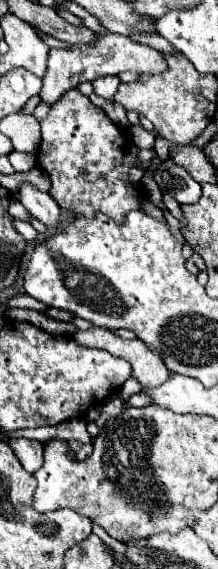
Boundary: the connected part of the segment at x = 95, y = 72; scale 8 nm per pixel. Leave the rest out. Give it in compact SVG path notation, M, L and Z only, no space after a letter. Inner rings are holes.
M96 34L94 42L90 44L74 44L68 48L50 48L48 56L48 70L44 76L44 86L40 90L42 102L54 104L62 94L76 88L80 82L92 82L106 74L118 74L124 70L142 72L142 74L162 74L166 70L166 62L162 54L150 46L132 42L128 36L122 34Z

